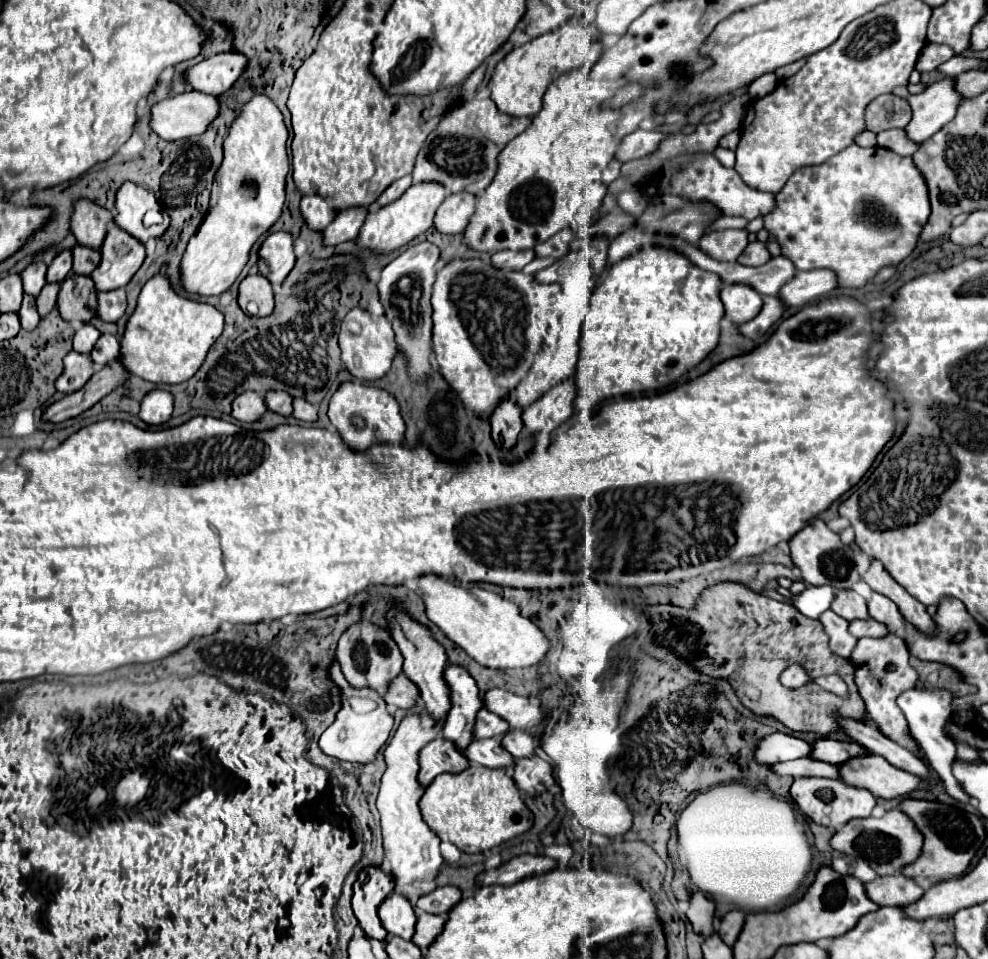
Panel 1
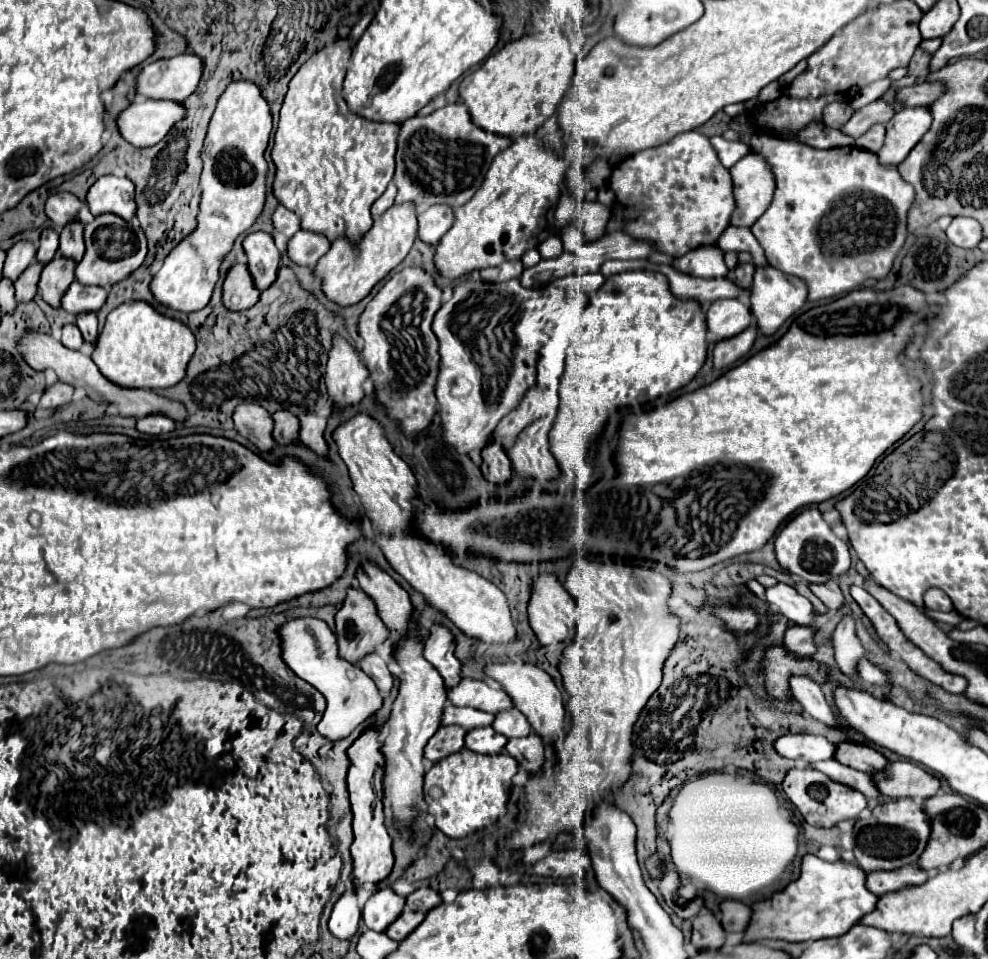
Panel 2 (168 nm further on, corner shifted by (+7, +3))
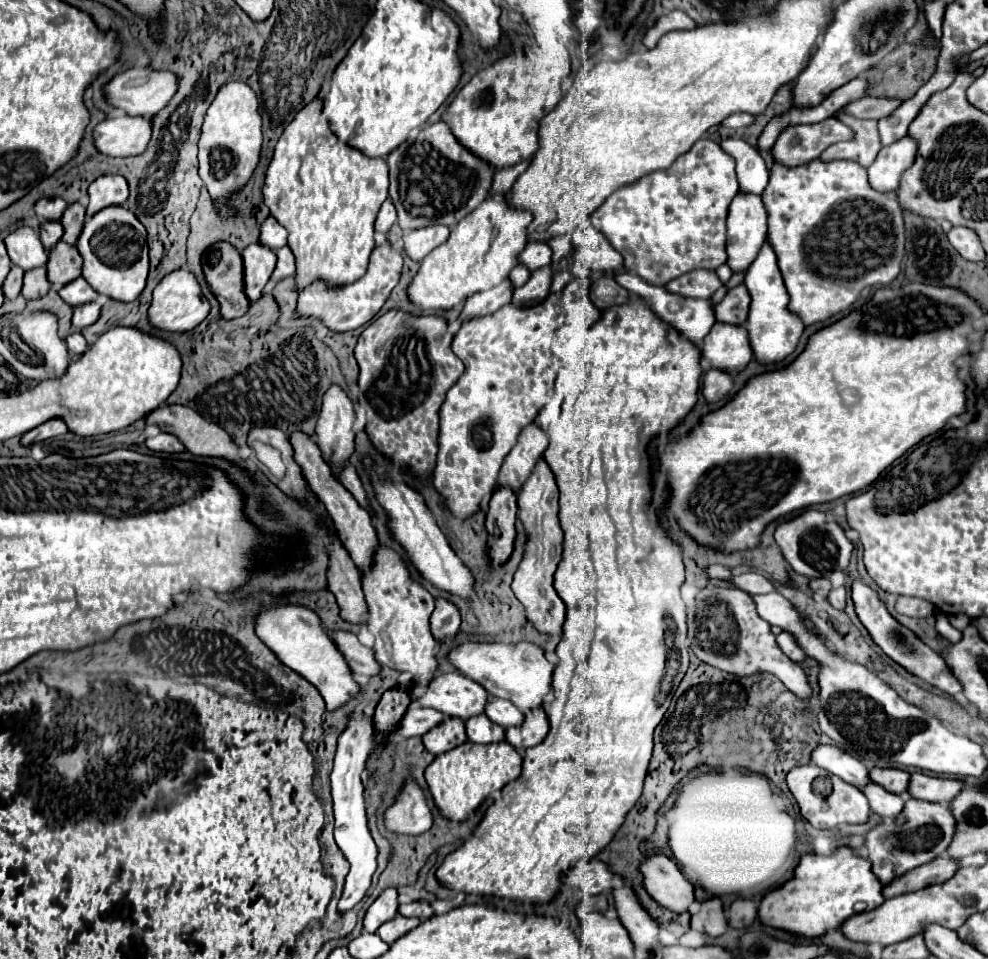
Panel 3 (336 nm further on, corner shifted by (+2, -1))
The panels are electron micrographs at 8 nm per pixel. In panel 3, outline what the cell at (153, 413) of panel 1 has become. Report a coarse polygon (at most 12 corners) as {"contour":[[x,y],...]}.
{"contour":[[159,432],[145,446],[155,452],[183,452],[175,434]]}

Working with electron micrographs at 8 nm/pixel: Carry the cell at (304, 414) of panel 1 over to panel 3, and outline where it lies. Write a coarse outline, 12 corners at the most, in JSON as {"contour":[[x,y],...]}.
{"contour":[[351,464],[339,472],[345,488],[351,488],[355,500],[367,508],[365,490]]}

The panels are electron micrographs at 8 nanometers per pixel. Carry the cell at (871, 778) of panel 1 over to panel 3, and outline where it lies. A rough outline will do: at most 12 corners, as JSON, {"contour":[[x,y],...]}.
{"contour":[[915,772],[907,796],[947,806],[963,784]]}

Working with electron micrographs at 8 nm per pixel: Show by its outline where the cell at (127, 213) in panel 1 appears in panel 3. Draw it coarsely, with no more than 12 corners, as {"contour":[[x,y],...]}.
{"contour":[[101,176],[89,186],[87,218],[129,198],[123,176]]}

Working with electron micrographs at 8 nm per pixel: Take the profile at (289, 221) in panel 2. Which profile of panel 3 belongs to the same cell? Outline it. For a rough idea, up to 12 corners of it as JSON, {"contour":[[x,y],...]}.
{"contour":[[273,216],[261,226],[259,242],[271,250],[287,244],[283,226]]}

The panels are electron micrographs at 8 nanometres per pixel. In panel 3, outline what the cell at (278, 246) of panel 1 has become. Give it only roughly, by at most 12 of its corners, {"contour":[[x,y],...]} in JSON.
{"contour":[[263,244],[243,250],[247,298],[255,302],[277,256]]}

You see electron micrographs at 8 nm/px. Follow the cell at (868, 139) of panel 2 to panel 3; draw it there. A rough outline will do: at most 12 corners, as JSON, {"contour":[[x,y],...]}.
{"contour":[[839,110],[855,130],[851,142],[829,146],[823,160],[855,160],[871,166],[881,140],[877,120],[859,120]]}

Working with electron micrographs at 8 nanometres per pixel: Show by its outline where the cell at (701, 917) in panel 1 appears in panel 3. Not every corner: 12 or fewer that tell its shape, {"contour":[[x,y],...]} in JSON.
{"contour":[[663,856],[641,862],[647,892],[675,914],[695,902],[693,884]]}

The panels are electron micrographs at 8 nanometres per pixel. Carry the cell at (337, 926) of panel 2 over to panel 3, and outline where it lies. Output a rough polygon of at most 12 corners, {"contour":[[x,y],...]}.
{"contour":[[353,714],[339,738],[331,792],[335,842],[351,864],[339,914],[377,868],[363,772],[373,726]]}

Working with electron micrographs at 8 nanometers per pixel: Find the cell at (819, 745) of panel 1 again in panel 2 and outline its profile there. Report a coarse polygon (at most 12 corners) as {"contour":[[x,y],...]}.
{"contour":[[838,744],[836,760],[876,774],[888,760],[874,748]]}

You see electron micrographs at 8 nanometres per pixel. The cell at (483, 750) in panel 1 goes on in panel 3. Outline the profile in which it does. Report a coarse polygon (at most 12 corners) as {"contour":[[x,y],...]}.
{"contour":[[485,714],[469,718],[467,738],[475,744],[497,744],[505,730]]}

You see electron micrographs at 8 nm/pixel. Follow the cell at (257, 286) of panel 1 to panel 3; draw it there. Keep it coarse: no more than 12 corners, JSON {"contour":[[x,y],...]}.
{"contour":[[227,244],[203,254],[223,318],[247,314],[243,258]]}

